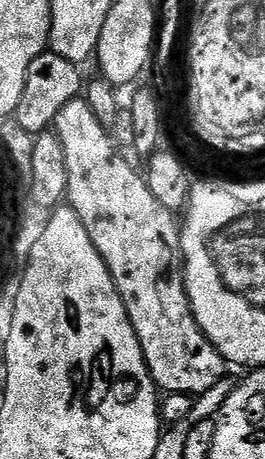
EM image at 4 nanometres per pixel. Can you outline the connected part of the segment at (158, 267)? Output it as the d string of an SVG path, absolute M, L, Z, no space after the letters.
M84 98L71 100L70 102L66 102L66 106L62 106L62 111L58 113L58 118L54 125L54 131L58 142L62 144L62 154L66 156L66 182L68 183L67 207L72 208L78 214L78 218L82 218L82 226L86 226L86 234L90 234L90 242L94 242L98 254L102 254L102 262L106 262L106 266L110 270L110 278L114 282L114 286L126 306L126 314L130 318L130 322L134 326L134 334L142 346L142 354L144 355L148 372L152 376L152 383L164 394L188 395L193 398L205 394L206 390L210 390L212 386L218 384L220 379L229 375L230 365L224 359L224 355L200 333L200 328L196 325L196 320L192 316L192 308L188 305L188 292L184 289L183 275L176 274L176 277L172 280L172 268L179 269L182 264L182 253L180 250L181 231L178 229L177 217L172 210L167 209L166 206L162 206L154 198L154 195L148 189L145 177L140 172L136 173L122 157L116 156L120 154L118 154L118 150L113 144L109 133L100 126L98 119L94 118L94 113Z

